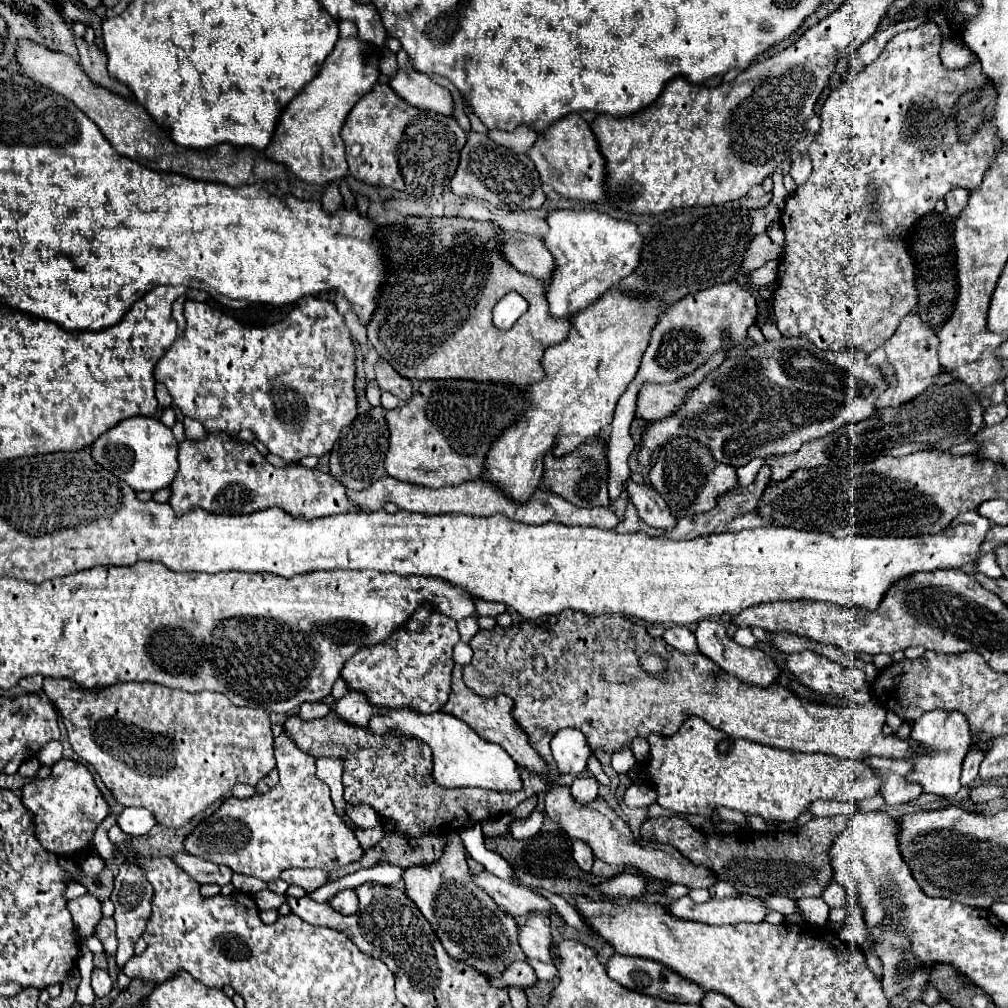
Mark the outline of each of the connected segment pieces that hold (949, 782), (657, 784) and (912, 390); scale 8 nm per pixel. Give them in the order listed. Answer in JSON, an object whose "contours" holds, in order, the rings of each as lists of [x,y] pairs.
{"contours":[[[[926,711],[920,719],[916,719],[912,737],[918,739],[924,747],[928,747],[928,753],[914,753],[908,757],[908,761],[914,763],[914,771],[908,775],[908,779],[920,783],[924,793],[934,793],[938,797],[954,797],[960,789],[960,767],[964,755],[970,749],[970,727],[964,715],[960,715],[960,711]]],[[[700,717],[686,719],[676,735],[652,735],[648,743],[650,761],[642,765],[642,775],[658,791],[658,803],[674,813],[710,817],[714,807],[724,805],[762,819],[794,821],[816,799],[862,801],[880,789],[880,779],[866,761],[774,749],[736,739],[710,727]]],[[[910,313],[900,321],[900,327],[896,329],[896,333],[880,349],[870,353],[868,363],[874,367],[880,367],[886,381],[890,383],[890,387],[876,399],[876,409],[904,405],[916,399],[916,395],[922,395],[932,385],[936,385],[936,375],[940,373],[938,337],[934,335],[932,329],[928,329],[922,323],[918,313]]]]}

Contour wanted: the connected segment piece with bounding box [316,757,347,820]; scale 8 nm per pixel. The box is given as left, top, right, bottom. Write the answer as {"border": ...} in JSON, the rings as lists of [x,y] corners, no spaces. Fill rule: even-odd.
{"border":[[[338,758],[316,759],[318,779],[328,785],[335,812],[343,820],[347,803],[343,798],[342,765]]]}

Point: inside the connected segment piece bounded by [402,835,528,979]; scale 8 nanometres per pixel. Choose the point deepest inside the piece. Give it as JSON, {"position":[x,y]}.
{"position":[471,928]}

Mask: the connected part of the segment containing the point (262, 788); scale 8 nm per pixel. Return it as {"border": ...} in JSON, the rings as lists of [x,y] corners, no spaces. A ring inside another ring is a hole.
{"border":[[[274,767],[274,769],[256,785],[256,789],[258,789],[260,793],[266,793],[266,791],[268,791],[272,785],[276,785],[276,783],[278,783],[278,769]]]}

